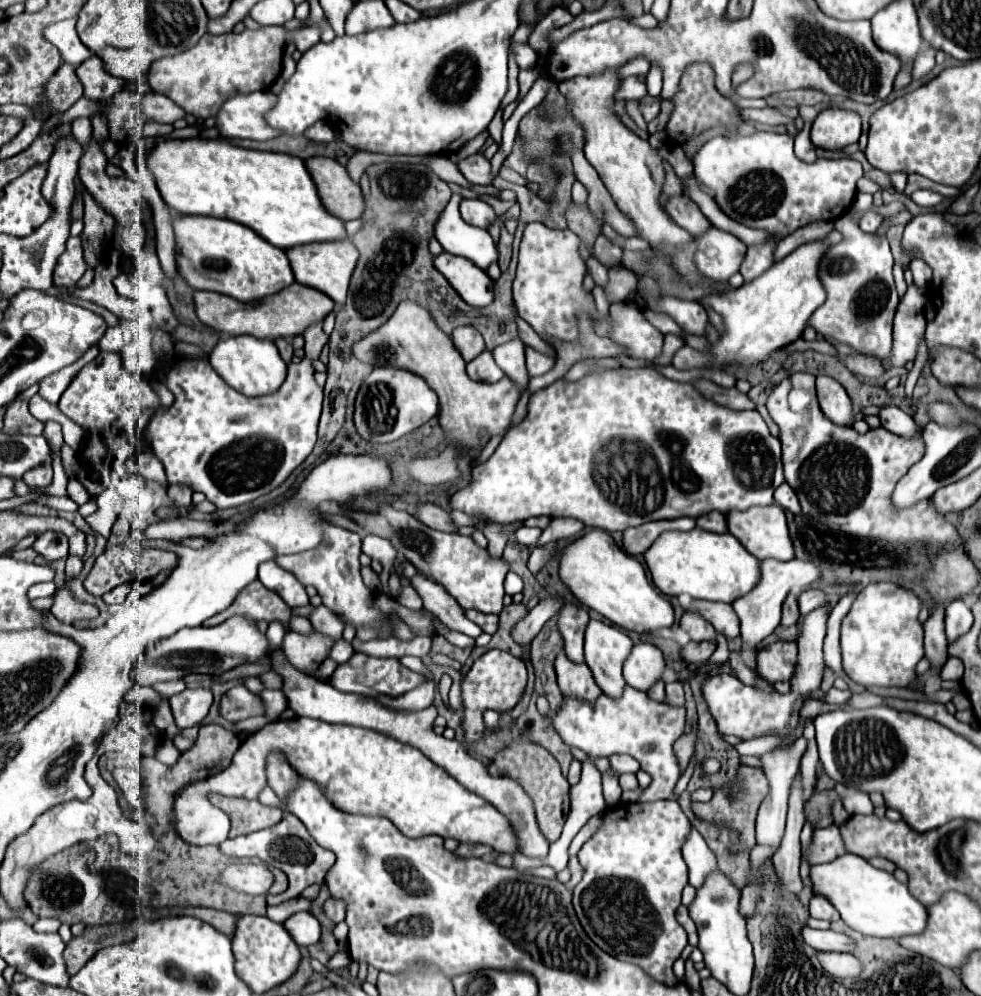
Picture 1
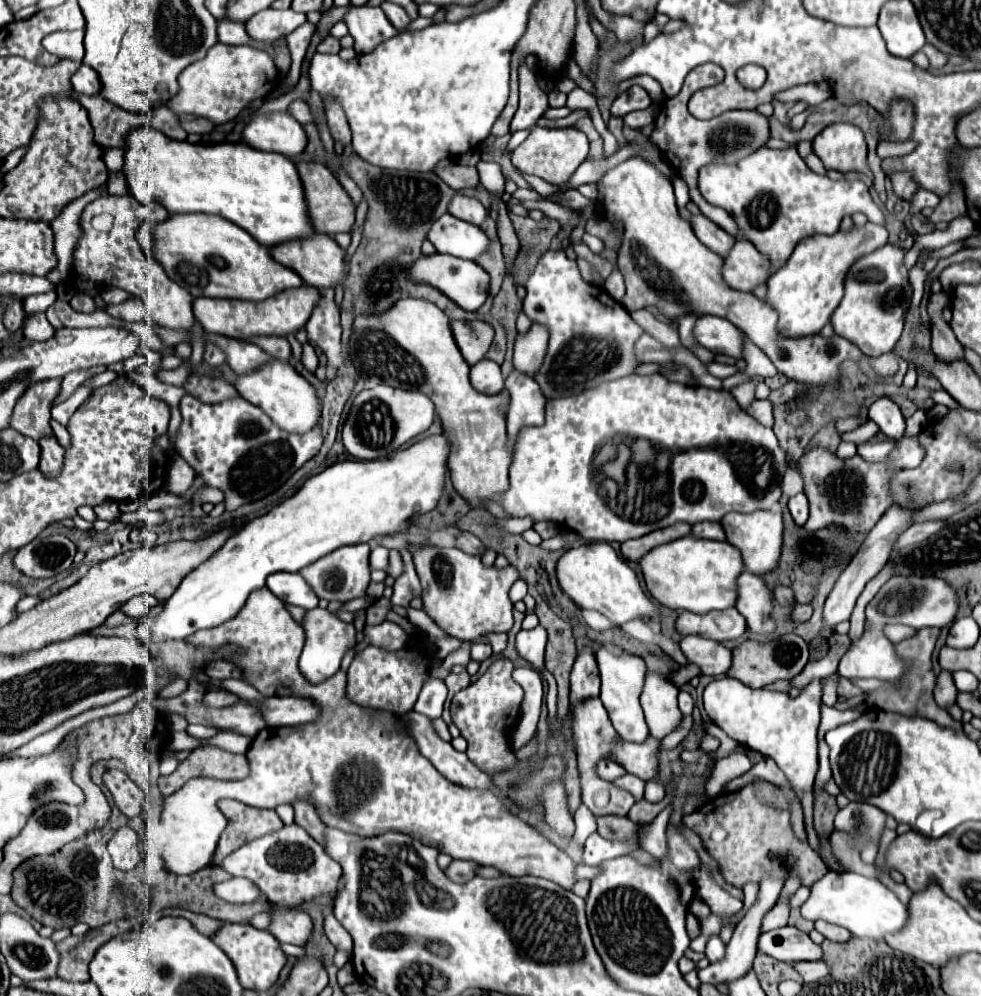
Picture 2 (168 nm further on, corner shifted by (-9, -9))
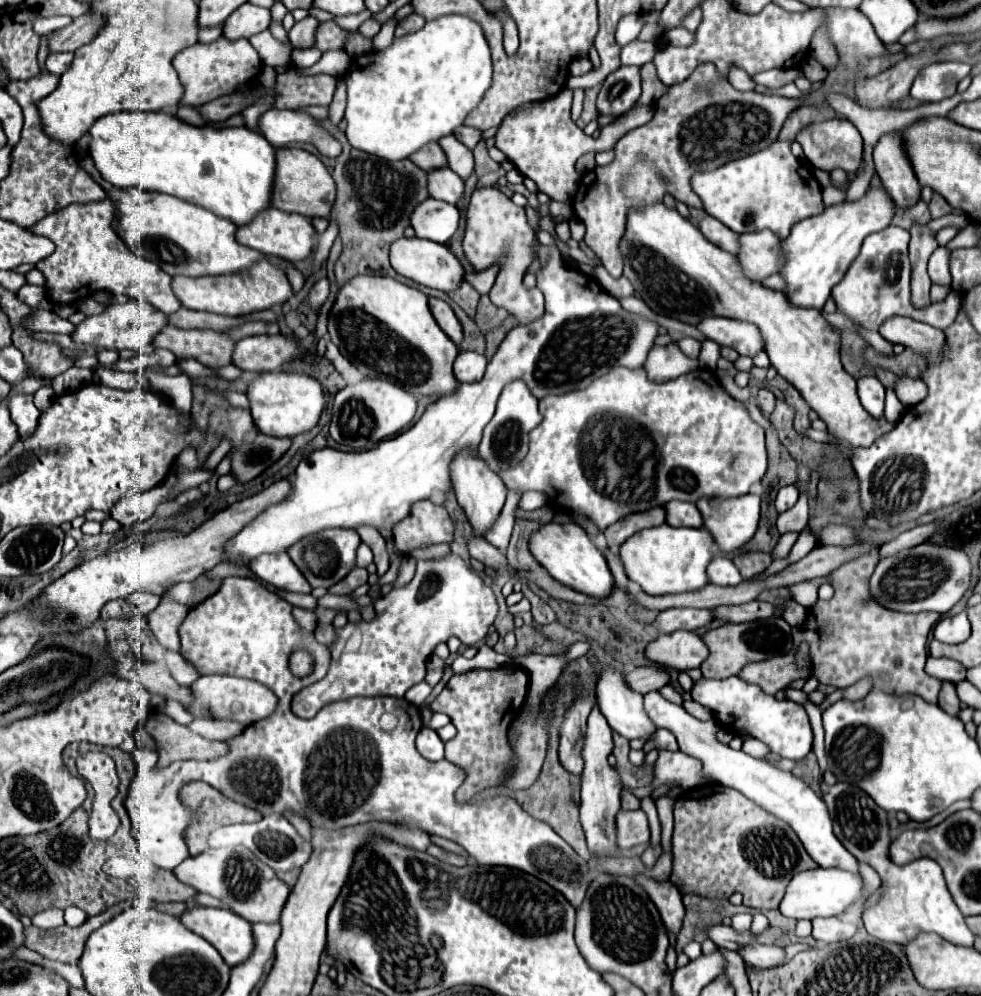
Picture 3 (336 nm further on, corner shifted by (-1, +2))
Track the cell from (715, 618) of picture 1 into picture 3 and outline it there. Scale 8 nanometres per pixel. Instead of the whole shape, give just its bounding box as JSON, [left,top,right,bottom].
[657,608,715,634]

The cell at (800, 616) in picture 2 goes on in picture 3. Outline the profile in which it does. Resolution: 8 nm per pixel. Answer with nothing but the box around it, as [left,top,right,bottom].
[715,602,777,622]

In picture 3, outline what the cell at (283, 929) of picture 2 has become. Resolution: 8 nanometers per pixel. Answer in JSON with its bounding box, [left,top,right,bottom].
[173,848,291,924]

